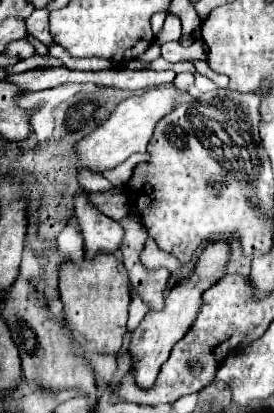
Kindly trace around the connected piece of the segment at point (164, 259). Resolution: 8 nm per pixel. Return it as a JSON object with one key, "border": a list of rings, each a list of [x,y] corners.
{"border":[[[149,237],[145,241],[145,247],[143,247],[139,259],[147,269],[163,269],[165,267],[169,273],[179,273],[183,269],[183,263],[173,253],[159,249],[159,245],[155,245],[153,237]]]}

